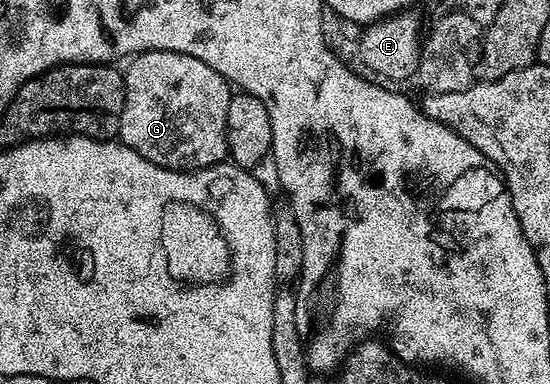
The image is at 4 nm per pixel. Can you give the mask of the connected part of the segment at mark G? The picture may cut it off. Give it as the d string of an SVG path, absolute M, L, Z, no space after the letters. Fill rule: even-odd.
M168 49L132 56L129 64L123 73L125 107L117 134L122 144L166 169L194 171L228 160L225 115L233 92L230 81L209 63Z

